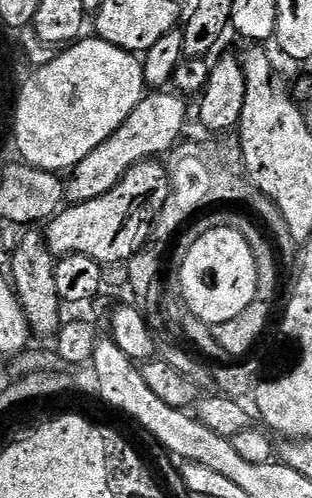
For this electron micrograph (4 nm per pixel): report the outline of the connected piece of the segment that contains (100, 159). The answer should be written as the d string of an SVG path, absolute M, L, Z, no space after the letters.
M153 90L142 96L139 106L127 114L127 122L123 122L123 126L119 126L111 138L99 142L99 146L95 146L95 150L91 150L91 154L87 154L87 158L83 158L83 162L79 162L68 173L65 180L66 201L69 204L82 204L91 202L91 198L103 198L103 194L114 188L123 174L139 162L161 158L172 152L182 139L184 103L186 101L173 90Z

